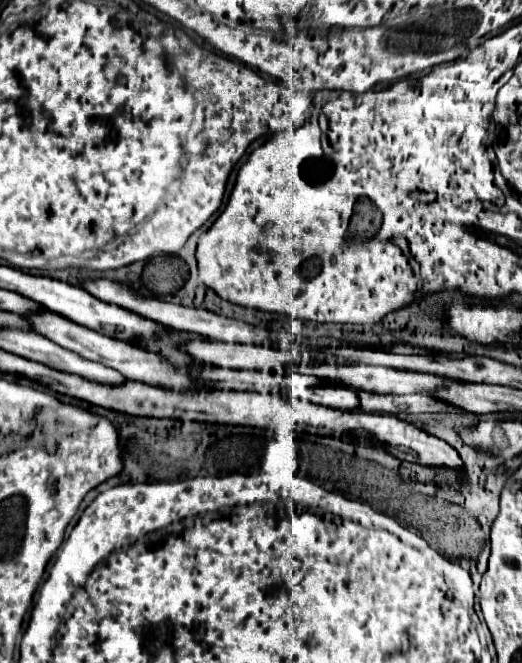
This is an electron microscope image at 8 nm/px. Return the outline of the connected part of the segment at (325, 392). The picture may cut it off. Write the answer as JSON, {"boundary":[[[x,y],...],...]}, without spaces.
{"boundary":[[[314,387],[312,403],[324,405],[324,407],[336,407],[342,411],[360,409],[358,393],[354,393],[354,389],[348,389],[348,387]]]}

